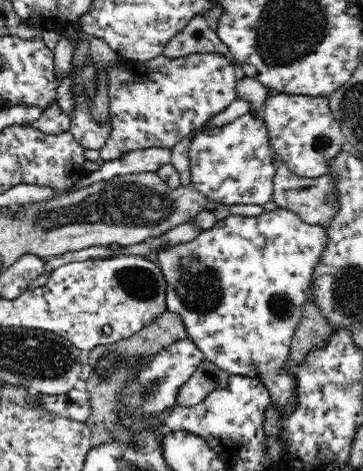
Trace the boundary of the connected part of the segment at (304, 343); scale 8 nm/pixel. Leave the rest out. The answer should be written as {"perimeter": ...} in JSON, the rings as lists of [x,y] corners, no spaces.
{"perimeter":[[[309,301],[303,309],[303,319],[292,337],[289,359],[287,359],[289,372],[305,361],[307,351],[325,345],[331,339],[331,335],[333,335],[331,323],[323,318],[323,312],[317,308],[317,304]]]}

